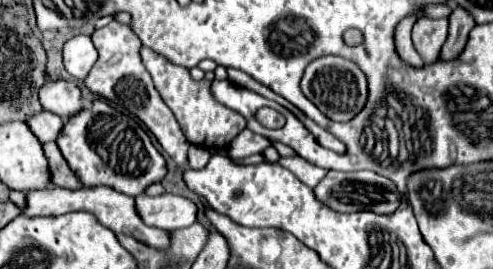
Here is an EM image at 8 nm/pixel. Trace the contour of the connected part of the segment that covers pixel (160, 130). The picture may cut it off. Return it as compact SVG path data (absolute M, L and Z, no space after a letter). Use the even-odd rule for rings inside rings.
M112 21L106 27L96 29L94 35L92 35L92 41L94 41L94 47L98 49L98 63L92 67L92 71L86 77L84 85L94 95L104 97L112 107L136 115L154 133L154 137L162 145L162 149L180 167L186 167L188 165L188 157L186 157L186 153L188 153L188 139L182 135L176 117L164 105L160 93L156 91L156 87L152 83L150 73L146 71L144 63L140 61L142 41L138 39L138 35L128 25L122 25L118 21Z

